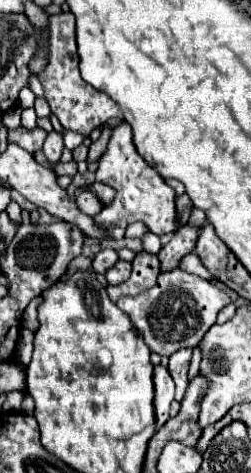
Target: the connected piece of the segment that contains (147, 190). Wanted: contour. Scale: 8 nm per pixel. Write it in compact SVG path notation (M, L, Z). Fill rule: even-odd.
M121 122L119 126L113 128L107 150L103 152L99 160L99 168L95 172L97 182L103 182L111 188L115 188L117 196L111 206L101 210L95 216L95 222L105 230L107 236L113 240L119 240L125 236L125 228L131 222L141 220L147 224L147 228L153 234L167 234L177 230L175 226L175 192L165 184L165 180L137 154L133 138L131 138L131 128L127 122Z

